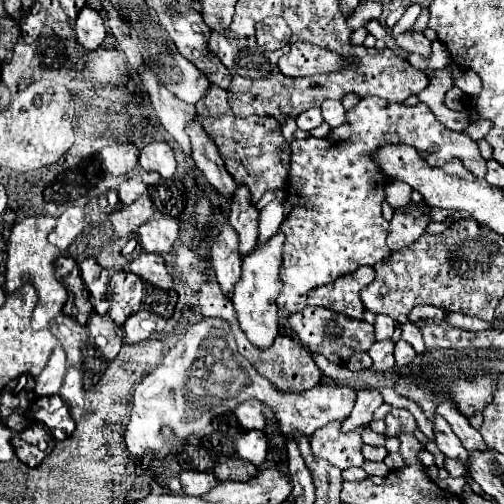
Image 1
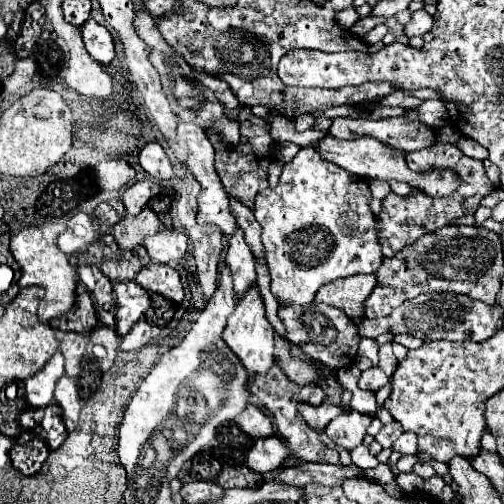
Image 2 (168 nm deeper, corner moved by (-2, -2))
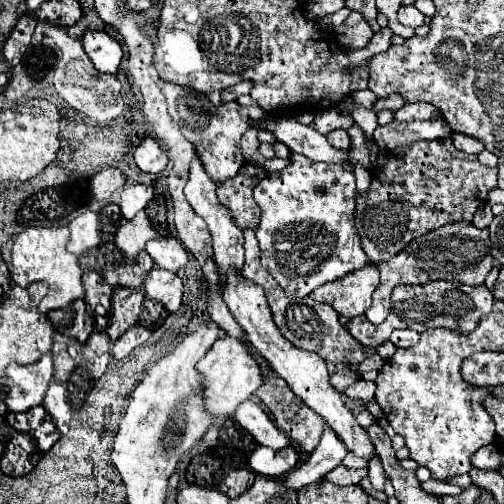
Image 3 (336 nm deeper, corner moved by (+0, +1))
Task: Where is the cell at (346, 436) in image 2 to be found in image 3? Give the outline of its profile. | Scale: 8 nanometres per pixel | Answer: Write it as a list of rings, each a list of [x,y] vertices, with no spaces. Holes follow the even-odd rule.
[[[324,430],[320,444],[314,448],[310,458],[296,470],[290,472],[290,476],[282,482],[286,488],[300,490],[306,484],[322,480],[330,470],[334,470],[342,458],[346,456],[346,448],[342,442],[338,442],[338,436],[332,430]]]

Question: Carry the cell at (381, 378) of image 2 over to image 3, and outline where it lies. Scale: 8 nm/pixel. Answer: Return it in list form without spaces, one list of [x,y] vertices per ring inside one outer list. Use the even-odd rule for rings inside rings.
[[[358,380],[354,386],[350,386],[344,394],[352,400],[360,400],[362,404],[368,404],[374,398],[374,390],[376,390],[376,382],[366,382],[366,380]]]

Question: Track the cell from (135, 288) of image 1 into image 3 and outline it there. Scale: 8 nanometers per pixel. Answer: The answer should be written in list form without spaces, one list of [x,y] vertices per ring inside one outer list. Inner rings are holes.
[[[114,290],[112,294],[112,310],[110,310],[110,324],[108,324],[108,338],[114,342],[120,338],[128,328],[138,324],[142,312],[144,294],[134,290]]]

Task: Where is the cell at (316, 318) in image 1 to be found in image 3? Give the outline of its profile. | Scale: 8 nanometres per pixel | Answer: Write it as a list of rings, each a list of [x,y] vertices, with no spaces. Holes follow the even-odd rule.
[[[244,230],[244,240],[246,240],[244,242],[246,262],[244,262],[244,268],[242,268],[242,276],[246,280],[250,280],[252,284],[258,284],[258,286],[262,286],[266,290],[266,298],[268,298],[268,306],[272,310],[274,324],[278,326],[282,336],[290,344],[294,344],[296,348],[302,348],[302,350],[308,350],[308,352],[316,352],[328,366],[330,386],[336,392],[344,394],[344,390],[350,384],[360,380],[358,366],[368,356],[366,348],[360,342],[354,342],[354,338],[350,338],[350,332],[340,324],[338,312],[330,304],[322,304],[322,302],[316,302],[310,296],[306,296],[306,298],[298,298],[298,306],[290,308],[292,300],[284,294],[284,290],[278,286],[278,282],[274,282],[274,278],[260,264],[260,248],[258,248],[258,240],[256,240],[254,230]]]

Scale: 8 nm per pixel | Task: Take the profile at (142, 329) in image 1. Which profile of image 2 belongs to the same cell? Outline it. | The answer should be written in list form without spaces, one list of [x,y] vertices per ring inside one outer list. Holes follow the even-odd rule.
[[[142,317],[142,319],[138,319],[138,321],[134,323],[134,327],[130,329],[130,333],[120,339],[120,349],[122,349],[122,351],[140,349],[140,347],[144,347],[150,339],[154,339],[158,333],[160,333],[160,327],[148,323],[148,321]]]

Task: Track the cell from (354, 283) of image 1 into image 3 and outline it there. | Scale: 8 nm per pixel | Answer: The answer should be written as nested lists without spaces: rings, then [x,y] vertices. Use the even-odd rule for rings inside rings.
[[[366,264],[356,272],[350,272],[334,282],[328,282],[326,286],[320,286],[310,294],[310,298],[334,306],[340,316],[354,318],[370,308],[372,292],[378,288],[378,282],[378,268],[374,264]]]

